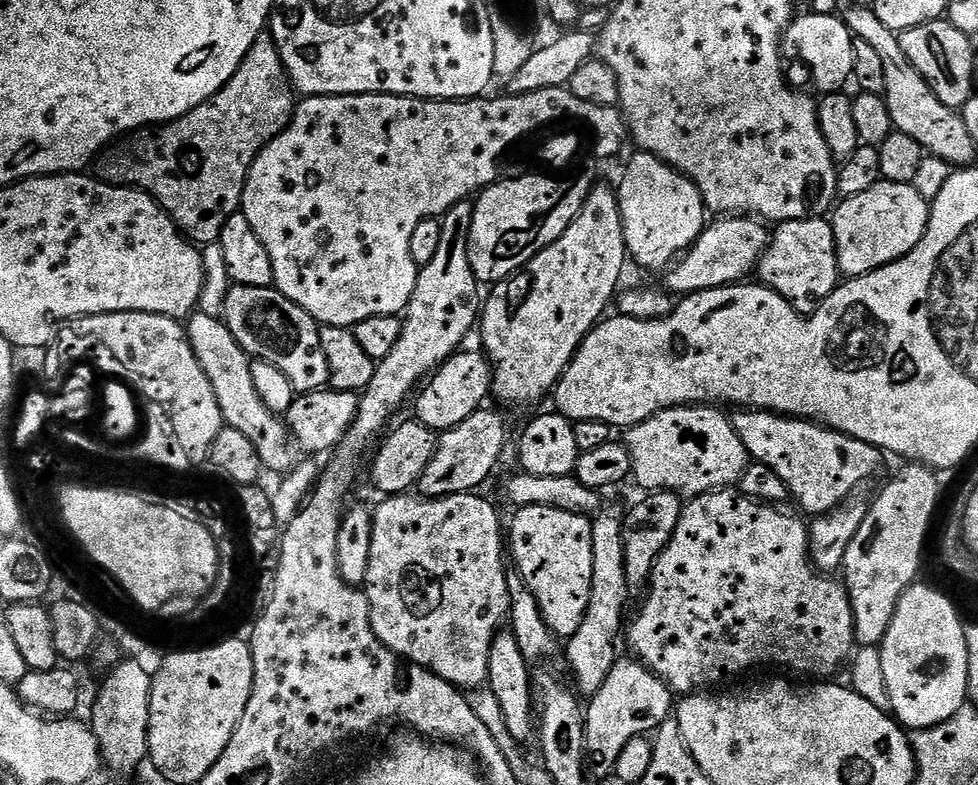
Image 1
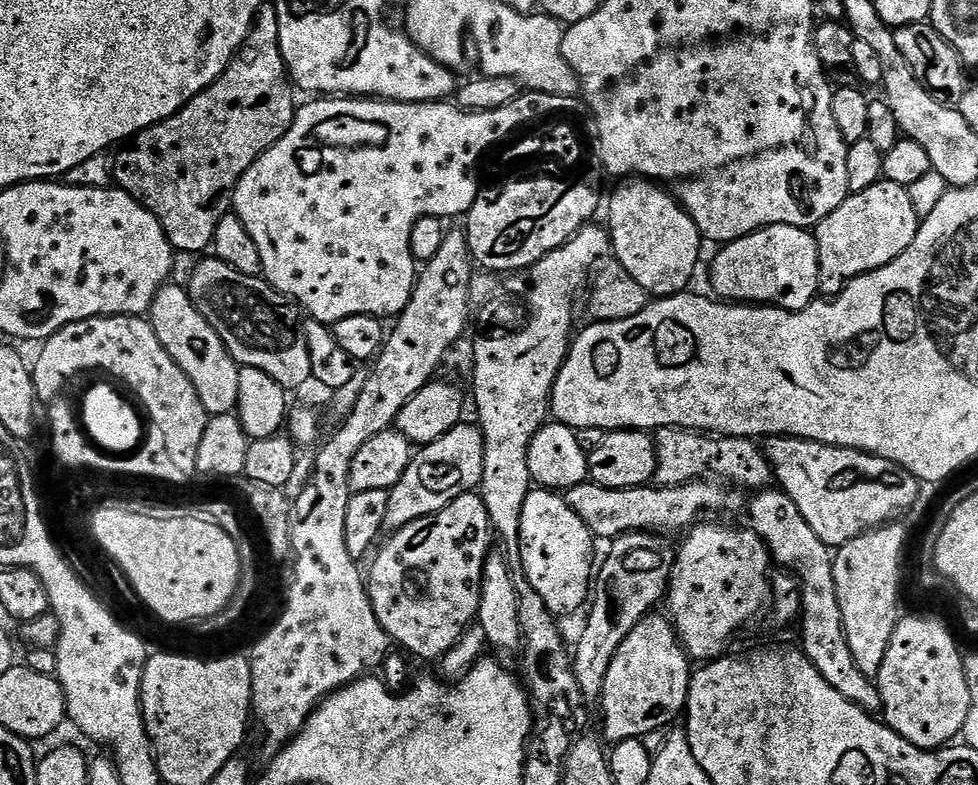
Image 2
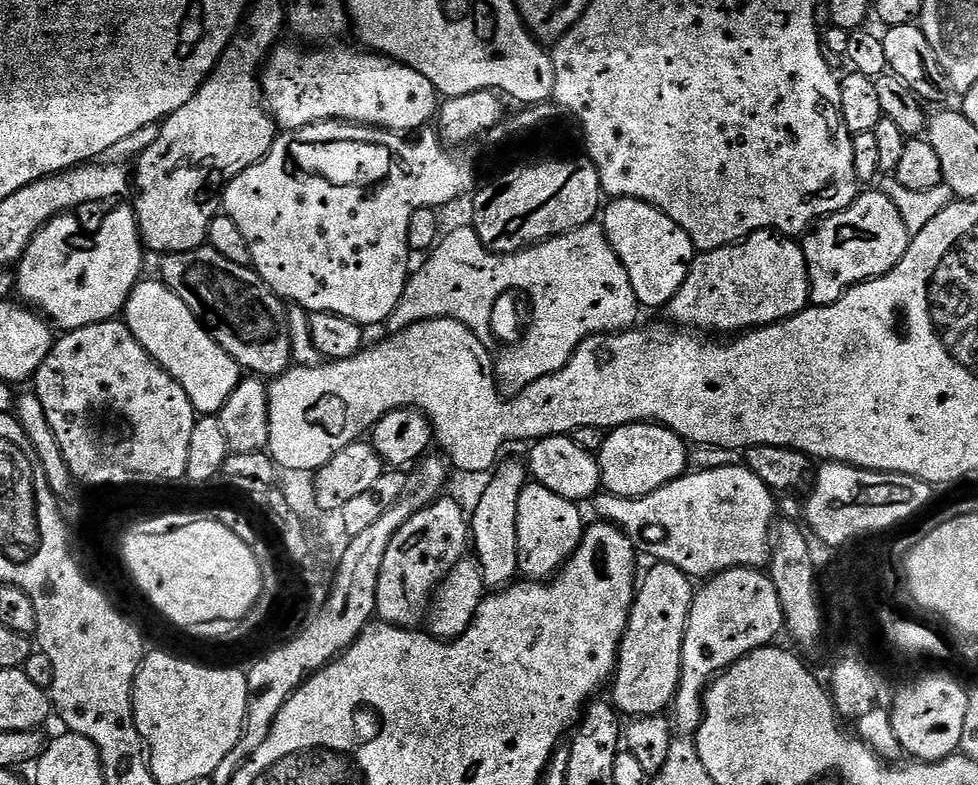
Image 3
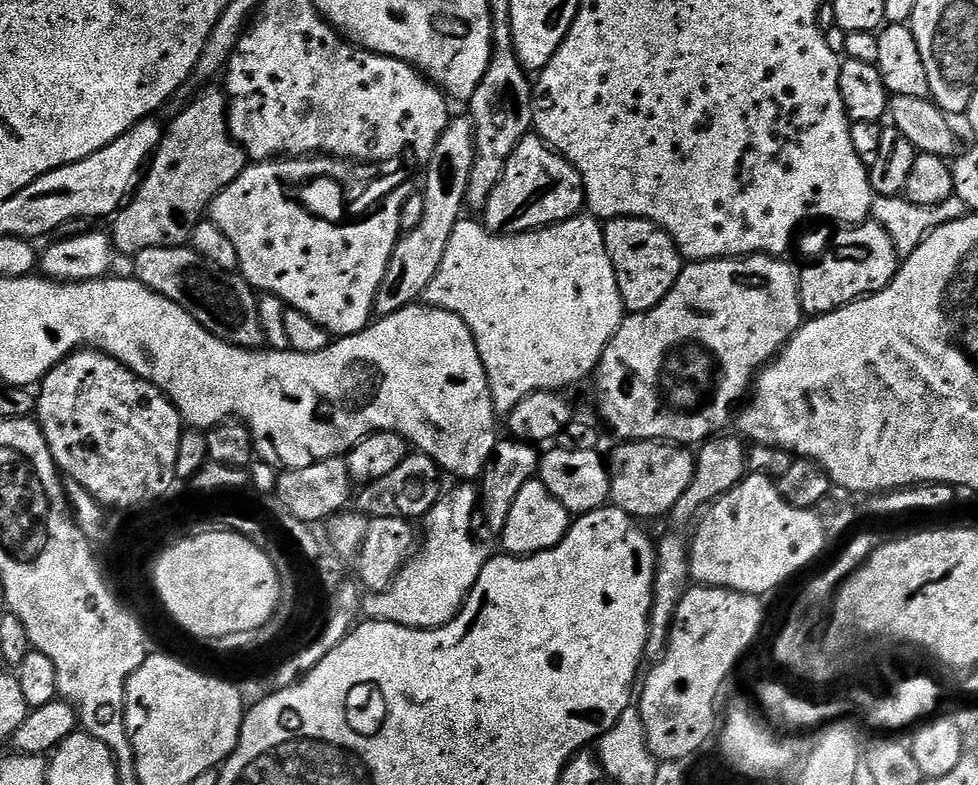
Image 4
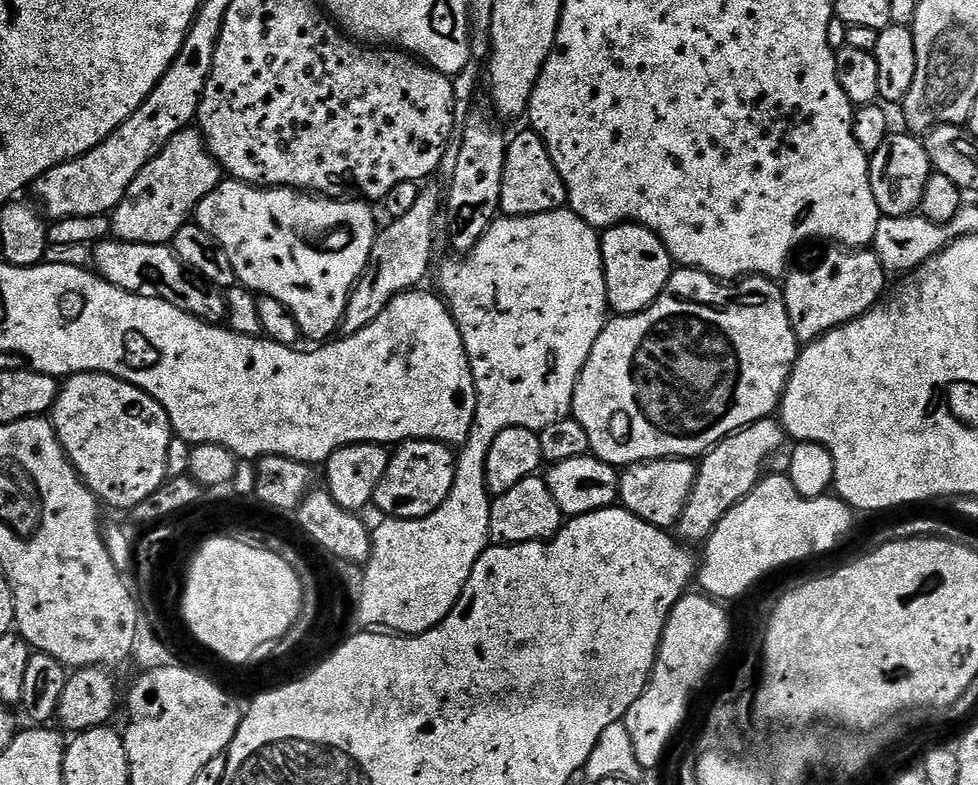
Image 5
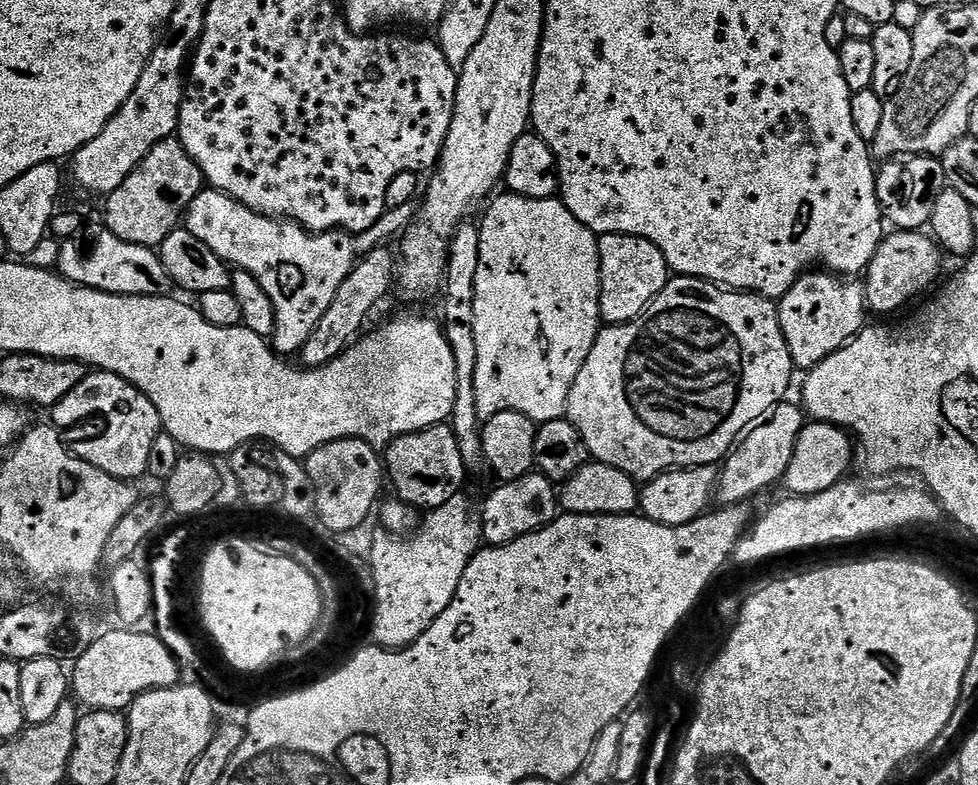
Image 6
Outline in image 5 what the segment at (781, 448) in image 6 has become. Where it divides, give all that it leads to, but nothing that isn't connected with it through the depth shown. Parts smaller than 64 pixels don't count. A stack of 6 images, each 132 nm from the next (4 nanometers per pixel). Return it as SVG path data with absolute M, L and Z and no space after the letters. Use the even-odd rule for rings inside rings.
M769 418L747 424L739 432L720 441L711 452L704 453L696 470L696 481L690 490L690 498L675 526L679 539L692 546L703 545L720 519L742 498L746 498L750 490L754 490L754 486L765 475L764 463L783 446L784 440L784 425L779 419Z

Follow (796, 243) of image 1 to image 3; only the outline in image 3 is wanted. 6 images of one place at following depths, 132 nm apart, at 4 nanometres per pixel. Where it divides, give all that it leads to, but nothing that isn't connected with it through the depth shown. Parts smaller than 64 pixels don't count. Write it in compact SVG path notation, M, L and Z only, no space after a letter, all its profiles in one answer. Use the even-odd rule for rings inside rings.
M769 230L755 232L729 248L699 253L692 261L690 274L686 274L686 282L666 305L672 319L669 321L704 334L743 334L803 312L810 304L808 263L803 247L796 243L795 239Z

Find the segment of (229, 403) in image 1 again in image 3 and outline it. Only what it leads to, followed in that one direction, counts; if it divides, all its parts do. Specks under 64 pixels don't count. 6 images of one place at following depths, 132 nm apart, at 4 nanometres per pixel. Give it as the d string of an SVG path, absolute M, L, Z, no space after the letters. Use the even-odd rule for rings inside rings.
M159 278L141 279L130 294L122 313L123 323L138 338L138 342L186 390L186 398L195 406L197 413L216 414L230 398L230 394L240 385L242 369L237 360L230 358L218 342L209 334L200 319L188 309L186 302L178 298L163 280Z

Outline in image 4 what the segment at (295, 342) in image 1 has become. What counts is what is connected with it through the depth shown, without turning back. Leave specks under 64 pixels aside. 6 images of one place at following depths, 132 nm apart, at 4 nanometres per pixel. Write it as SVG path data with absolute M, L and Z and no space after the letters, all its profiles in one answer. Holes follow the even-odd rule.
M191 246L142 250L136 253L134 263L135 279L182 306L210 334L239 348L260 350L265 347L262 318L258 318L258 296L243 276L214 266Z

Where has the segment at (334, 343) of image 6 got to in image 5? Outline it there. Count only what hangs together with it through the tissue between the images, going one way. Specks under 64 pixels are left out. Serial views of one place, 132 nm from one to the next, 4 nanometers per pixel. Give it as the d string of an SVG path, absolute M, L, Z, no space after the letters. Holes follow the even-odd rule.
M433 182L423 185L418 202L402 218L388 222L376 233L376 241L370 254L370 262L354 286L344 311L343 335L349 336L374 322L382 310L400 292L413 291L424 280L432 264L432 247L436 244L436 215L442 212L442 188Z

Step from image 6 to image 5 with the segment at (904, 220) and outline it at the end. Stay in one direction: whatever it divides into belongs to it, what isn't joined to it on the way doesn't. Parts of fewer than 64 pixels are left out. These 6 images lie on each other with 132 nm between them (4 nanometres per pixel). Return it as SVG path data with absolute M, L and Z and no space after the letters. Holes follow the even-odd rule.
M893 131L889 134L886 142L882 142L882 146L871 153L868 162L870 190L874 190L874 202L878 202L881 216L913 215L919 209L922 194L926 194L926 182L930 182L934 171L923 139L919 135L904 132Z

